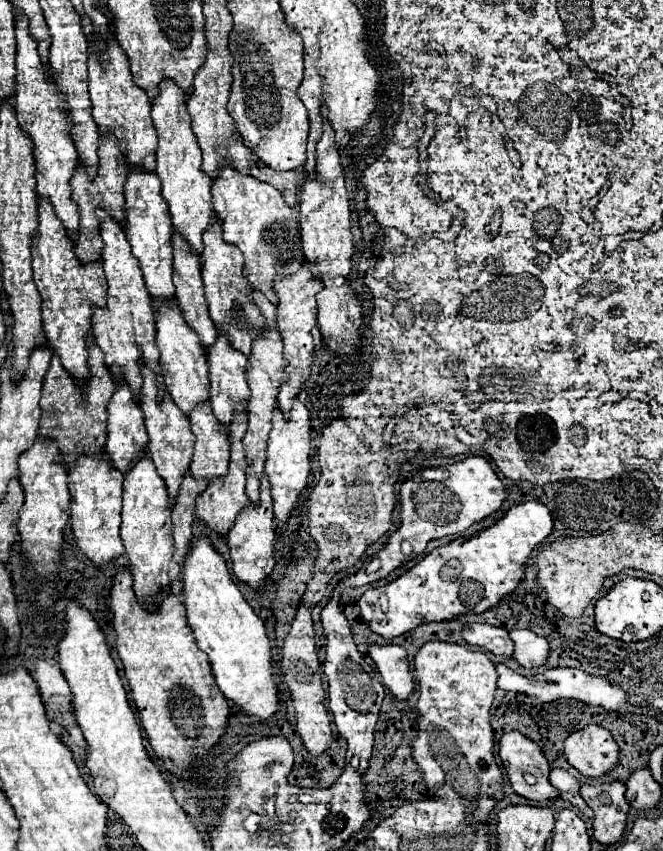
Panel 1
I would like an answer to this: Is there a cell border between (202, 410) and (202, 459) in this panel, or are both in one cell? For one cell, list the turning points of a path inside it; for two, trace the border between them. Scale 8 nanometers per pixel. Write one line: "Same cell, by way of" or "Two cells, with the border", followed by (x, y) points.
Same cell, by way of (205, 439)

